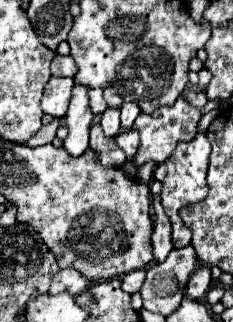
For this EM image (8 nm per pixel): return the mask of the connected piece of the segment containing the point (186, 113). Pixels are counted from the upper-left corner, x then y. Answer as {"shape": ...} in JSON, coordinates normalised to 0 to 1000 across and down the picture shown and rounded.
{"shape":[[[768,298],[742,329],[674,335],[657,354],[614,354],[605,348],[588,360],[579,385],[571,385],[571,404],[588,404],[597,422],[605,422],[605,447],[597,447],[597,466],[579,478],[579,516],[597,522],[622,503],[691,509],[691,503],[725,497],[742,484],[742,466],[751,466],[751,453],[768,441],[811,441],[811,435],[837,429],[854,366],[863,366],[863,342],[837,335],[828,323],[811,323],[785,298]]]}

